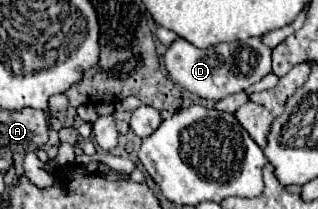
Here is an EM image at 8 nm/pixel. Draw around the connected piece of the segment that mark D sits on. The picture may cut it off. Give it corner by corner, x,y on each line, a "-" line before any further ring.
177,38
165,52
165,68
173,82
197,94
203,100
223,100
229,94
243,92
271,72
271,48
261,38
247,38
243,42
221,42
211,48
195,48
191,42

